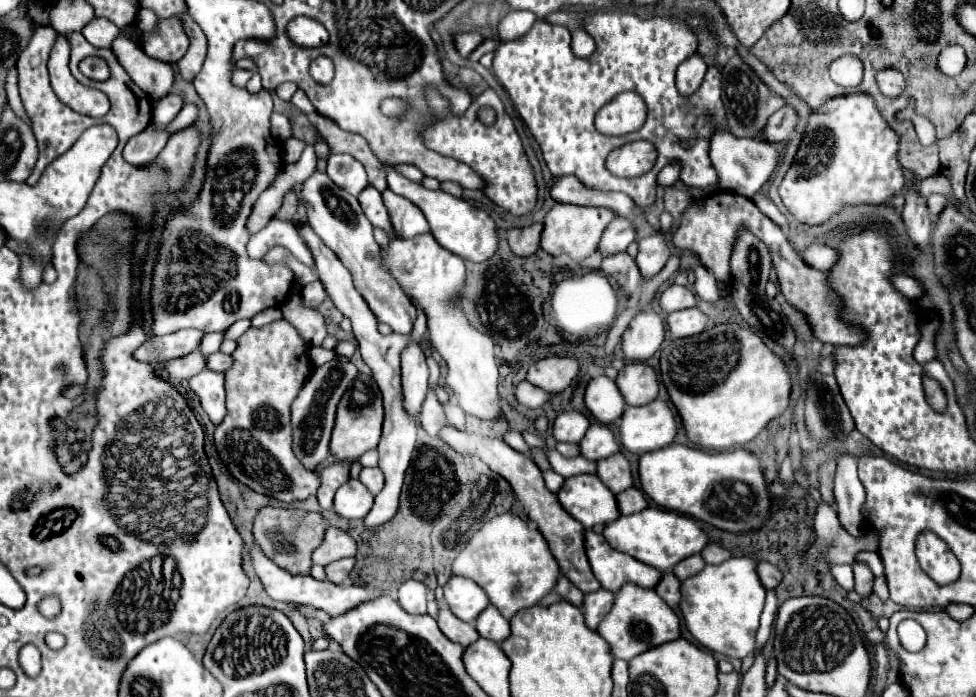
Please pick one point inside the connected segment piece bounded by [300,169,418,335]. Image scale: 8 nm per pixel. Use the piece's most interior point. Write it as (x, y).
(338, 220)

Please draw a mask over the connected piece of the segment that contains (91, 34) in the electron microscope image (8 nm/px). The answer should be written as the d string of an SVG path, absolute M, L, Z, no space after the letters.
M94 17L84 29L82 29L82 35L86 37L88 43L92 43L94 47L106 47L110 49L114 39L120 37L120 29L108 21L108 19L100 19L100 17Z

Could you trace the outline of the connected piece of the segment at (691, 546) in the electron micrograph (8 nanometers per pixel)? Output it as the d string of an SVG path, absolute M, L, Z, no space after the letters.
M646 507L640 513L628 515L628 517L618 517L612 523L604 527L604 537L606 541L622 553L632 555L634 559L658 569L658 571L672 571L676 563L686 559L688 555L700 553L704 545L708 543L706 533L696 525L692 517L678 515L660 507Z

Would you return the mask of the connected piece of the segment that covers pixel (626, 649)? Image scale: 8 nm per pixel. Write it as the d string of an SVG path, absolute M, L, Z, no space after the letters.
M624 583L618 591L614 591L614 605L612 605L610 613L600 621L598 633L608 641L610 653L614 659L630 661L636 655L640 655L656 645L678 639L680 637L680 619L656 595L654 589L646 589L636 583Z

